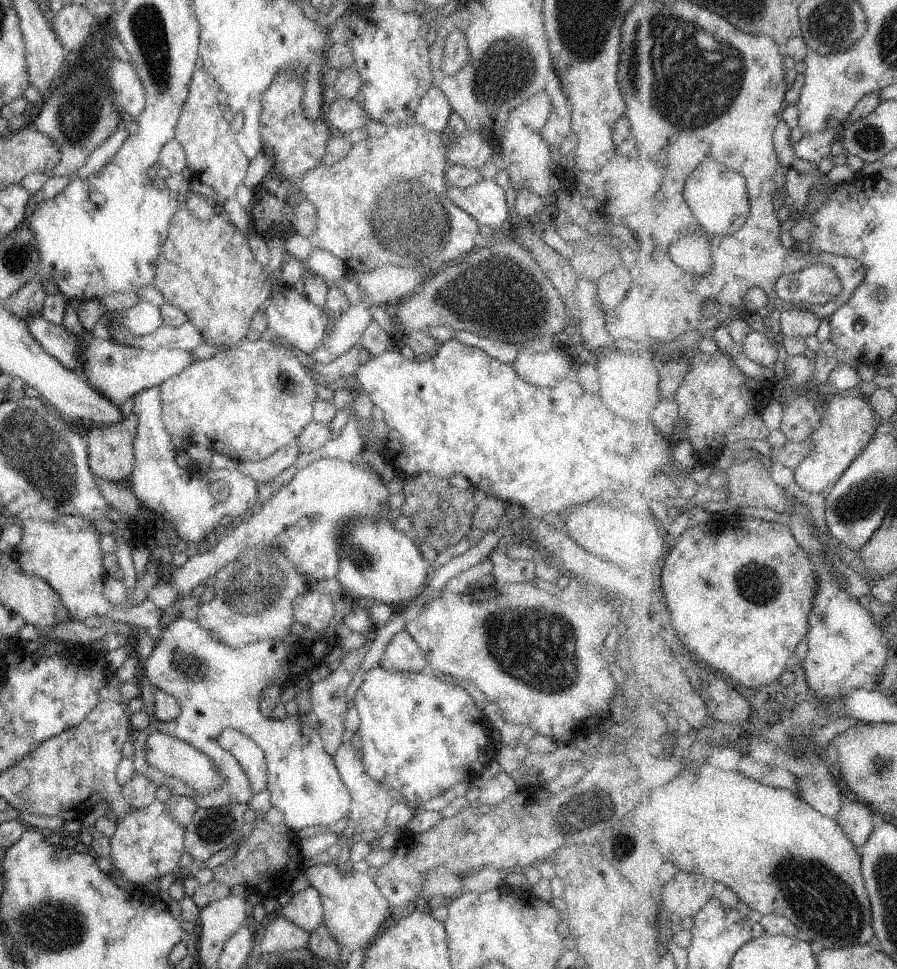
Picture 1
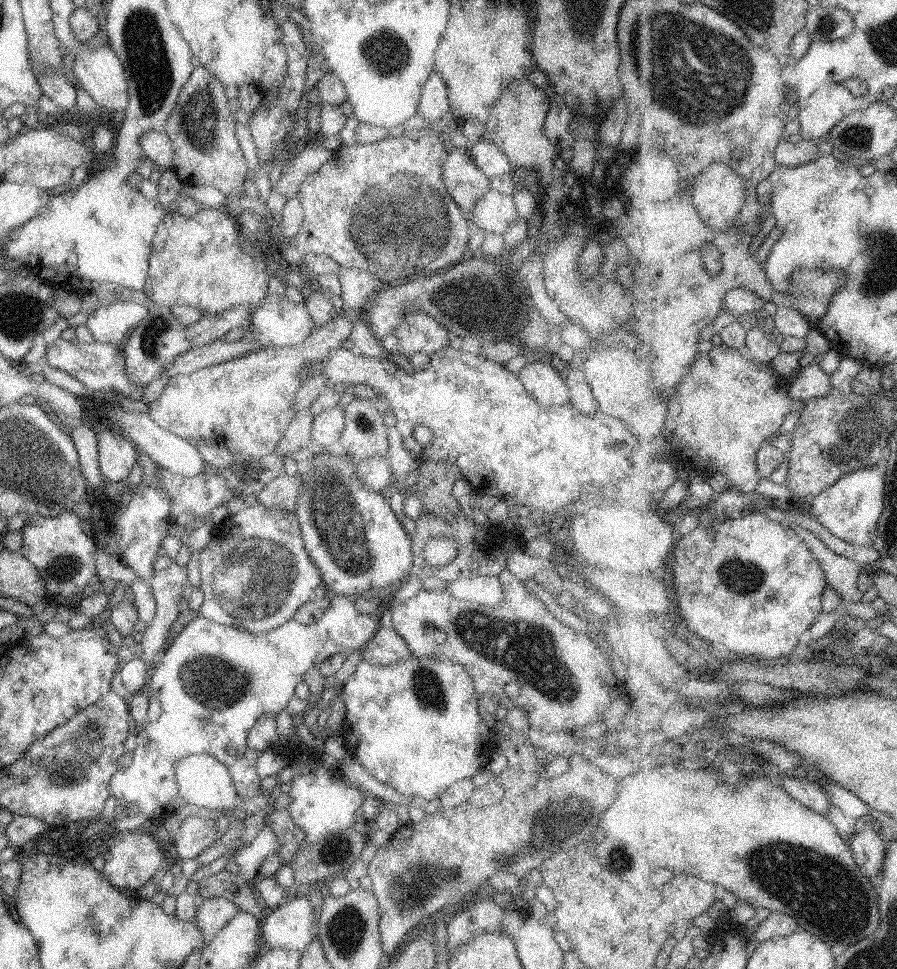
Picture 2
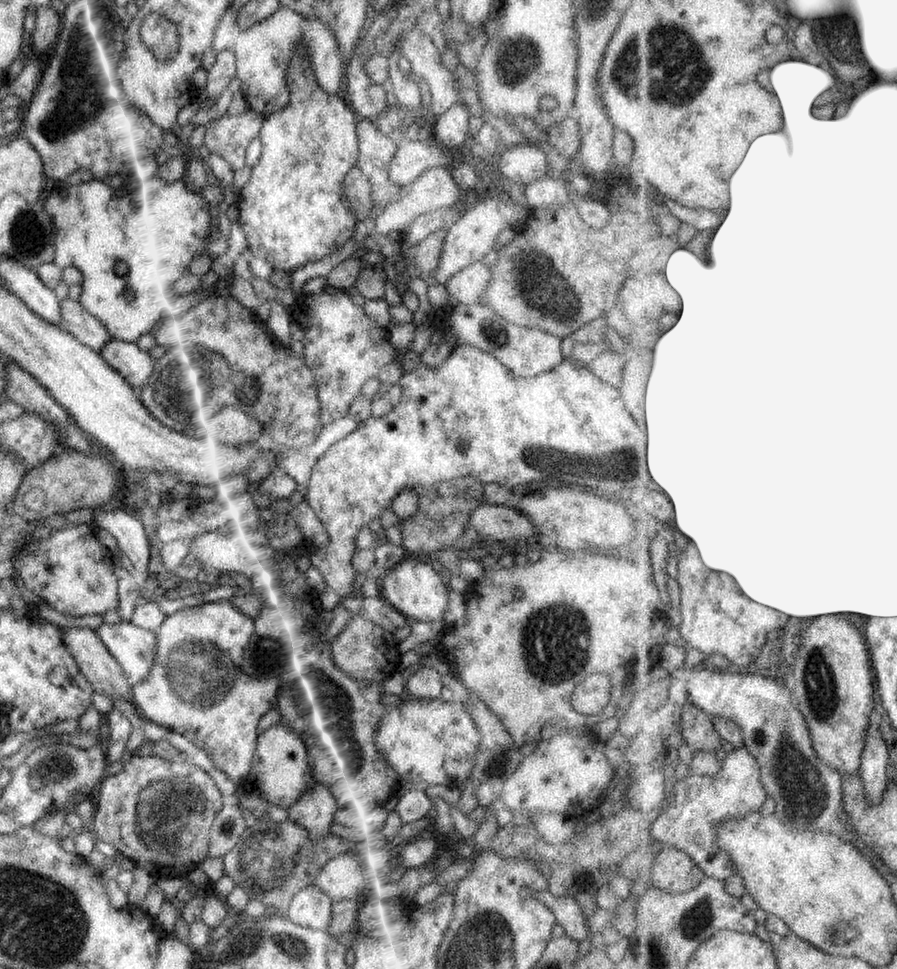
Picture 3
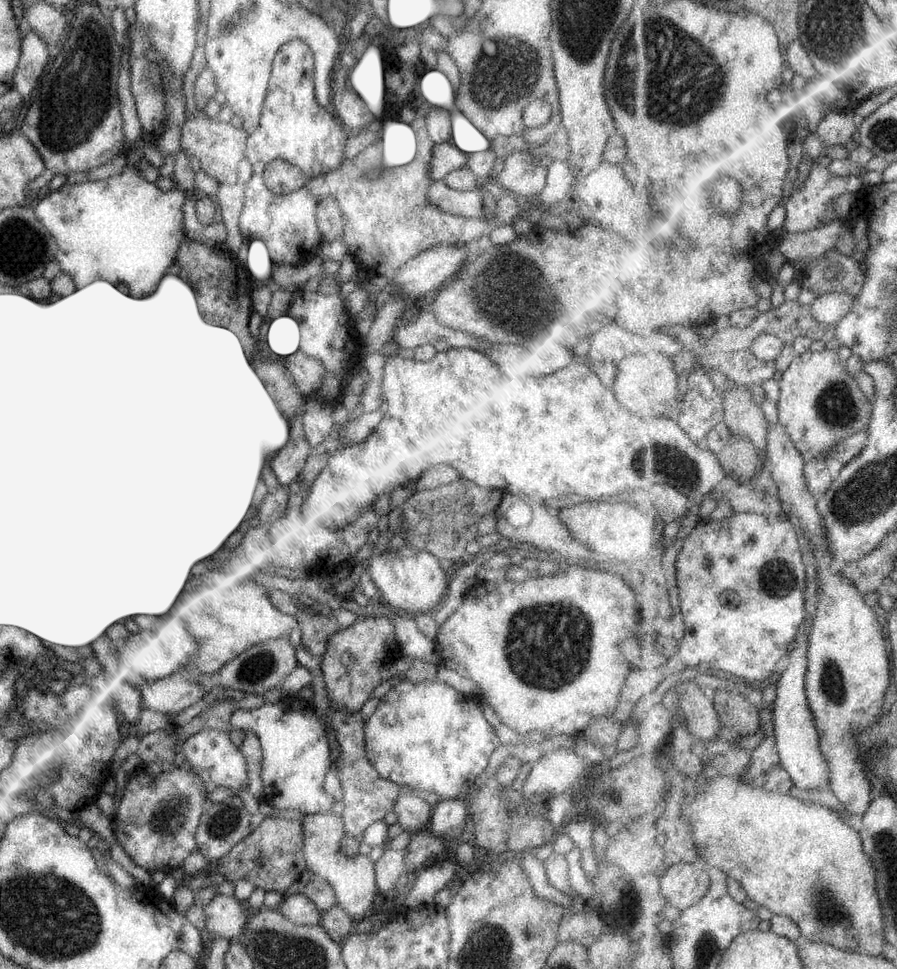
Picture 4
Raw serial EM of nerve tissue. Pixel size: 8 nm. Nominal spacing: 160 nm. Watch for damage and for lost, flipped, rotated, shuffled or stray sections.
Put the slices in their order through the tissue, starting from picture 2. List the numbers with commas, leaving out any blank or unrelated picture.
2, 1, 4, 3

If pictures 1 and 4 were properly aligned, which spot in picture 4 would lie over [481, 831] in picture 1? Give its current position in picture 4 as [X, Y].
[486, 827]

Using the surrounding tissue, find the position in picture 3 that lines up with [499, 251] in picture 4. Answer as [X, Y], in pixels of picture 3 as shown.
[502, 242]

